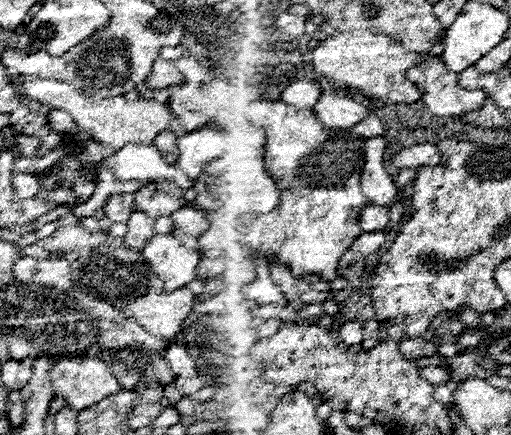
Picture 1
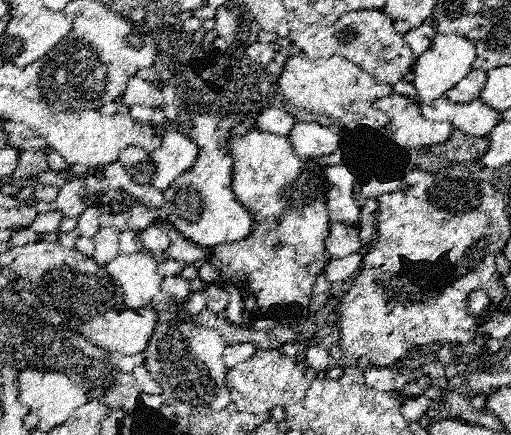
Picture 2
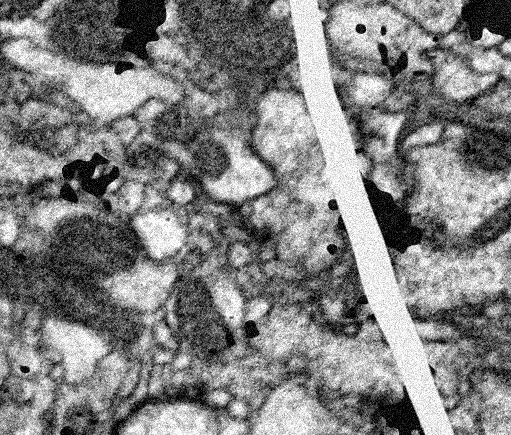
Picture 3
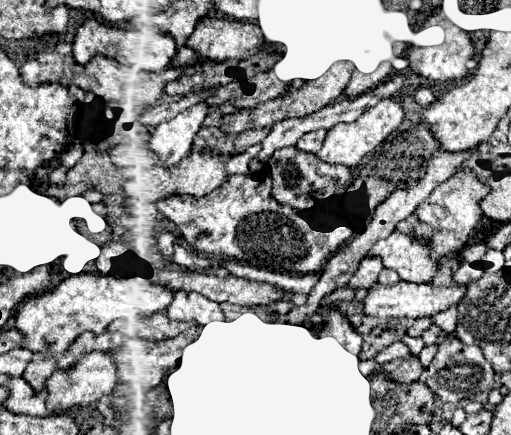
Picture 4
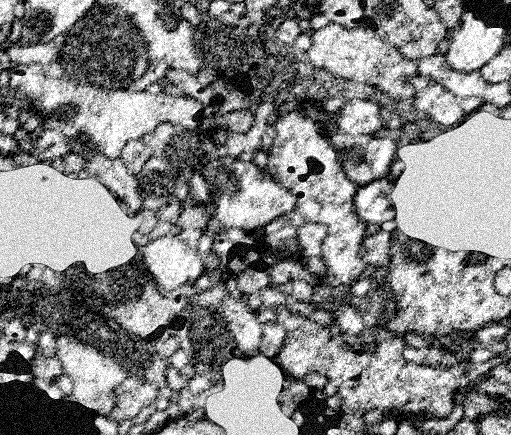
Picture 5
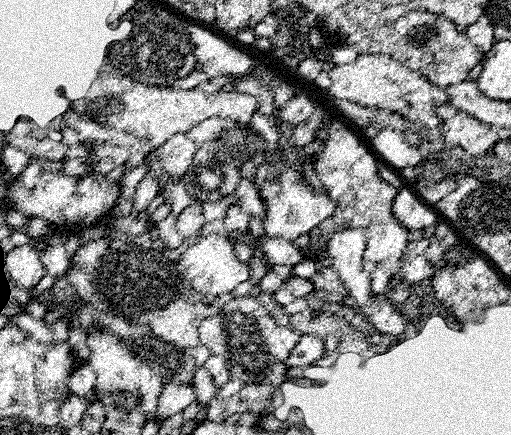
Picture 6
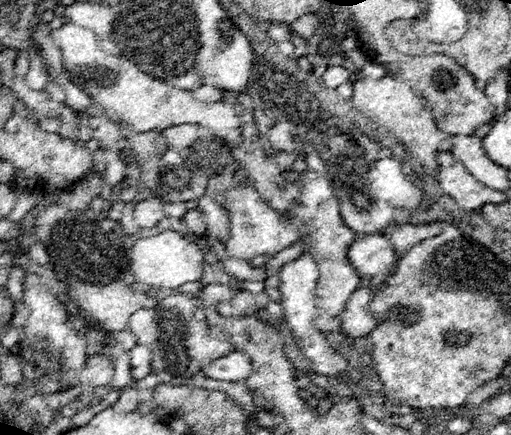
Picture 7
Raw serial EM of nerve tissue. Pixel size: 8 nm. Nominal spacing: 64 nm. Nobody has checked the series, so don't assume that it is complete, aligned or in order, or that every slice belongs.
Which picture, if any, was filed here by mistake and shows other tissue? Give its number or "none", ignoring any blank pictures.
4

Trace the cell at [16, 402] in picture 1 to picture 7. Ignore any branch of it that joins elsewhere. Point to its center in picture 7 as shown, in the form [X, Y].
[4, 392]

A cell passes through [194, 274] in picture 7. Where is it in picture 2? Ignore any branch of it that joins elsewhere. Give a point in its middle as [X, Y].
[137, 274]

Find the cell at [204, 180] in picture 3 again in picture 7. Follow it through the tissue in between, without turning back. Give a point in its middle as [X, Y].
[257, 229]

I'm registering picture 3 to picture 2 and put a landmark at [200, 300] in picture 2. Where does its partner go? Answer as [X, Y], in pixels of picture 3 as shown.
[222, 253]

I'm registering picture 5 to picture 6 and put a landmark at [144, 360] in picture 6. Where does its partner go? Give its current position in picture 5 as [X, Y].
[112, 355]

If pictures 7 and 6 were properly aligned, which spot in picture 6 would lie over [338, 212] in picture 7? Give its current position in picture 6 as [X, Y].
[372, 169]

